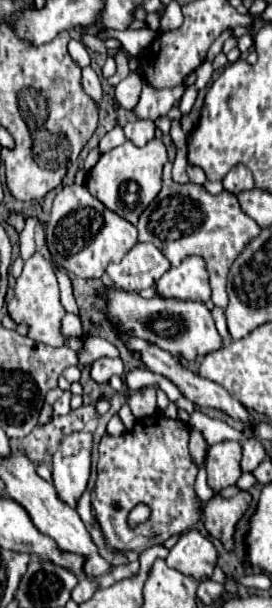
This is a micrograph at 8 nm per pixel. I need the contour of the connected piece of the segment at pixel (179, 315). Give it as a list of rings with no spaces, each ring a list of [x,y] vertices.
[[[115,285],[103,287],[99,291],[99,297],[107,305],[107,315],[113,325],[123,335],[133,335],[139,339],[149,341],[151,345],[161,347],[163,351],[169,351],[179,361],[195,361],[197,357],[203,357],[211,351],[221,349],[223,341],[215,327],[215,321],[211,317],[211,311],[201,301],[181,301],[181,299],[169,299],[169,297],[153,297],[143,299],[137,291],[123,291]]]

